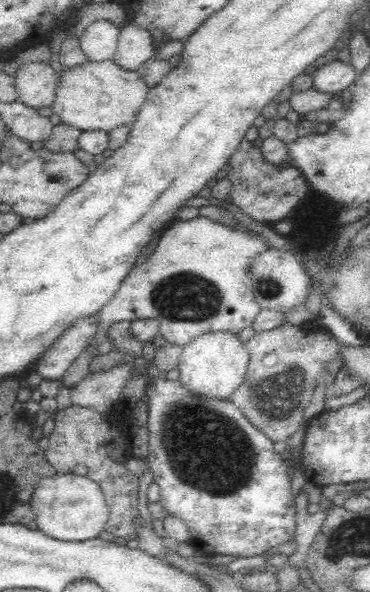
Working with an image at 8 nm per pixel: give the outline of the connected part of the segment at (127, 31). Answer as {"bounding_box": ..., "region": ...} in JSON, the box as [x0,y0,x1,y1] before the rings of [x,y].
{"bounding_box":[112,21,156,71],"region":[[[132,21],[119,28],[117,48],[112,59],[118,67],[134,71],[145,61],[156,57],[156,51],[150,32]]]}

